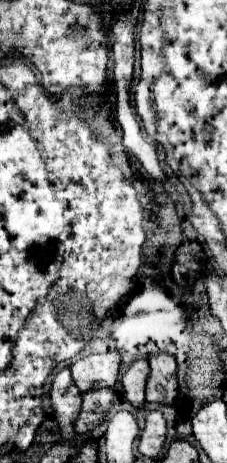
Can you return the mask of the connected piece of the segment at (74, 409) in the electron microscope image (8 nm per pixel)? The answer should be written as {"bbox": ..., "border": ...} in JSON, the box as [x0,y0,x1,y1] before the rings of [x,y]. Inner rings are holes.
{"bbox":[48,367,80,439],"border":[[[64,367],[52,381],[48,401],[54,411],[54,419],[58,421],[60,433],[64,439],[74,435],[74,421],[80,413],[80,391],[72,381],[70,369]]]}

